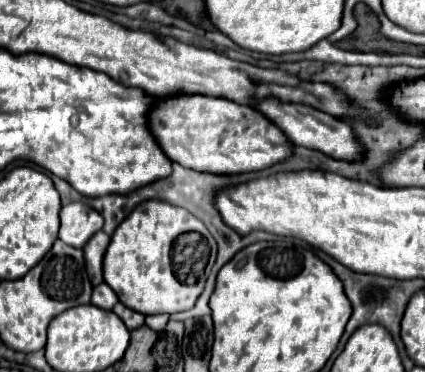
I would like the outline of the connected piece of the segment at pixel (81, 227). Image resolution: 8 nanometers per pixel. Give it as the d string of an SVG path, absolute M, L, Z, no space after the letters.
M68 203L60 209L60 239L66 245L84 247L102 225L102 215L84 203Z

